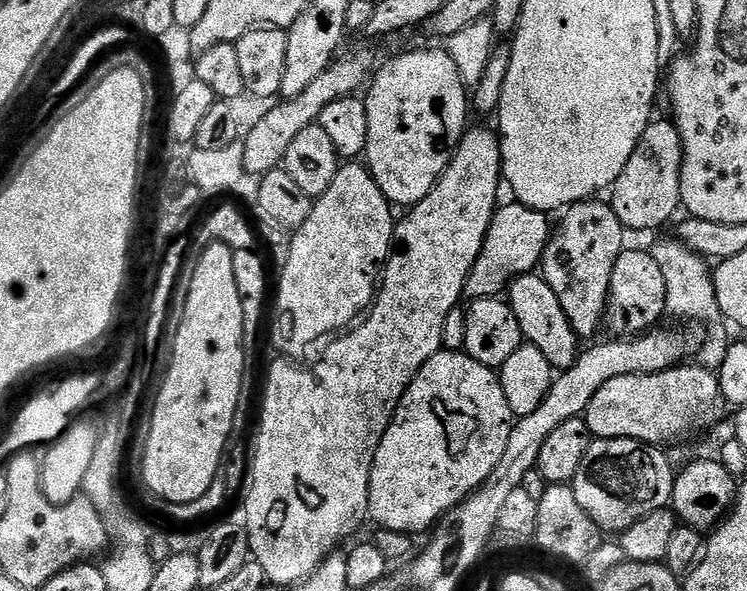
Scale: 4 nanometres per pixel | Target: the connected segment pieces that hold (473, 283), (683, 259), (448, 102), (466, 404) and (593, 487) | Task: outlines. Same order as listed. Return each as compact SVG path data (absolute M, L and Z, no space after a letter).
M501 203L492 215L482 250L474 262L464 287L469 301L487 296L499 297L517 276L535 273L541 267L548 239L552 237L554 224L549 213L539 212L525 204Z
M679 239L660 240L650 248L654 262L662 270L662 279L666 281L666 306L667 315L677 316L680 320L689 320L692 324L701 324L704 332L708 335L708 341L699 346L698 364L702 368L719 370L722 366L722 358L726 358L726 350L730 343L730 337L720 329L722 317L720 307L716 301L716 291L713 288L712 273L709 261L697 252L691 252Z
M420 48L417 52L404 52L401 56L396 56L393 60L386 61L379 68L380 65L375 69L374 75L367 85L366 93L368 92L368 96L363 97L363 102L366 106L366 134L368 135L363 159L366 161L368 173L374 178L378 190L382 190L382 194L387 198L389 204L393 206L401 204L401 209L407 210L412 205L422 202L422 198L426 198L426 194L430 194L430 190L446 170L458 142L464 137L465 131L470 124L470 121L468 121L468 116L470 117L470 92L464 80L458 74L458 66L454 66L454 58L450 58L450 54L446 50L440 49L439 52L436 48Z
M441 350L433 354L405 390L386 434L382 434L382 442L378 442L374 466L370 470L370 520L380 528L409 534L427 533L441 517L456 505L463 504L488 479L494 466L498 466L498 458L506 451L513 423L510 402L506 402L500 377L493 369L482 366L482 362L470 358L465 351Z
M593 439L591 446L586 450L586 458L582 458L582 466L578 466L578 474L571 483L582 510L586 510L586 514L590 514L590 518L594 518L594 522L605 533L619 534L634 522L638 522L638 518L659 508L669 507L674 467L672 468L664 452L666 451L663 447L644 444L640 440Z

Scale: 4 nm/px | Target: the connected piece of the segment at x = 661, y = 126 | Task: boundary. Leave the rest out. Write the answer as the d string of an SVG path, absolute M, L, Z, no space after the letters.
M653 119L646 126L630 162L622 169L622 174L612 183L610 203L618 222L625 230L652 232L660 228L672 215L681 211L680 174L682 172L682 140L671 119Z

